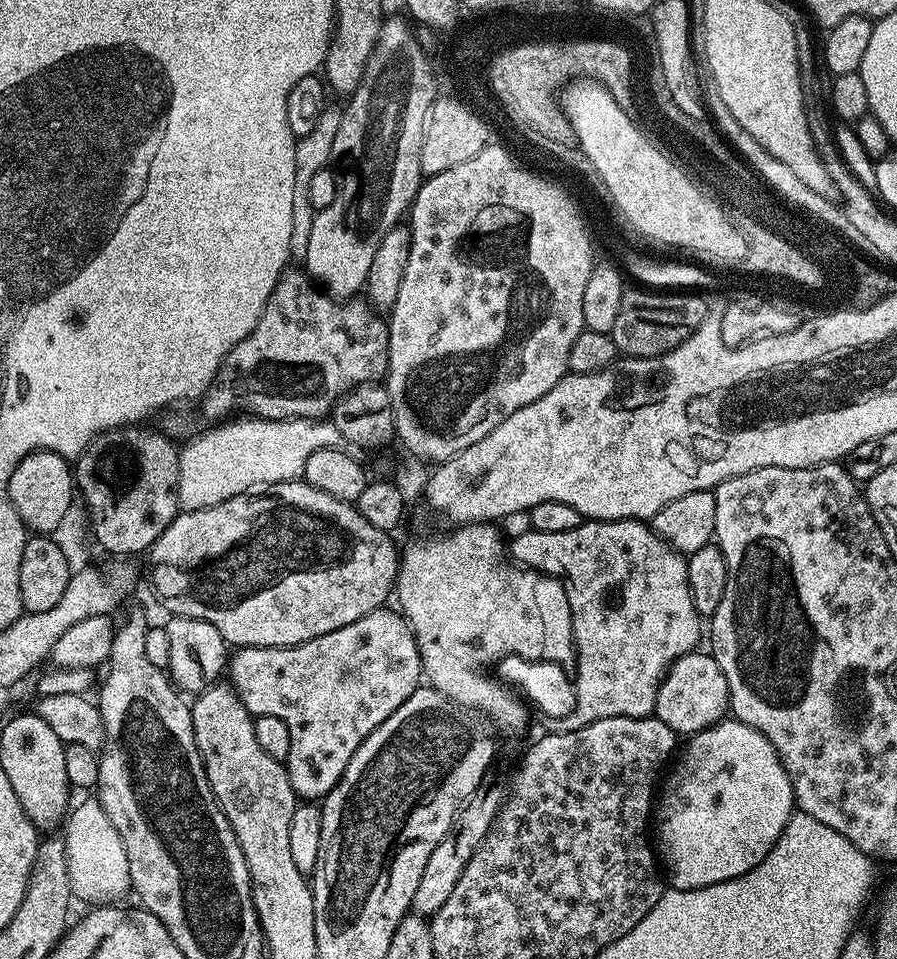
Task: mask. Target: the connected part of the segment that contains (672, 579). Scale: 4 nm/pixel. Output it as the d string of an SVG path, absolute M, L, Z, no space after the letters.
M585 519L574 530L565 530L562 534L542 534L541 532L528 531L520 537L510 540L510 551L515 556L520 556L526 562L528 569L543 572L549 578L559 578L566 590L566 598L570 602L572 611L572 639L574 641L574 661L576 660L576 674L574 672L574 685L576 689L577 706L568 716L555 721L554 728L558 732L573 732L582 726L590 726L602 718L618 718L629 716L650 716L656 711L656 695L660 683L668 675L668 669L676 660L682 658L687 652L693 651L700 640L700 623L702 617L696 611L694 598L690 594L688 585L688 562L681 553L677 552L671 544L659 536L647 523L639 520L590 520Z

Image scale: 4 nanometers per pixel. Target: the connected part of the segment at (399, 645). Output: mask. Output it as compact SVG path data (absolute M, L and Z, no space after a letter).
M388 606L377 608L376 611L358 618L358 622L350 622L350 626L342 626L342 630L330 630L330 634L322 634L318 638L294 646L286 646L285 648L236 648L233 651L233 656L231 653L226 672L227 675L232 675L230 687L235 692L236 697L244 703L246 710L251 712L253 717L273 716L274 718L282 718L282 722L286 722L286 730L290 730L290 754L286 761L286 767L290 778L290 786L296 791L296 795L301 801L316 802L321 799L319 796L325 795L327 797L331 793L332 787L342 778L342 774L346 770L350 758L358 750L358 746L362 746L364 739L374 730L378 730L378 726L382 726L382 722L386 722L386 718L390 718L390 714L394 714L394 710L398 710L398 706L402 706L402 702L406 702L406 698L410 698L410 694L414 694L416 689L421 687L422 669L416 636L403 615L396 610L391 612L390 609L391 607Z

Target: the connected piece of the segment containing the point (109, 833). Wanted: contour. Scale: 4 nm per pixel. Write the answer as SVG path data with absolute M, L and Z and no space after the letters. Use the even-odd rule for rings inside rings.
M89 798L80 805L73 807L66 817L68 836L63 837L66 850L68 870L66 879L72 889L71 895L77 901L85 900L88 906L112 906L124 895L129 895L130 862L126 850L122 846L122 838L118 830L106 818L106 810L102 810L99 800ZM80 899L80 900L79 900Z

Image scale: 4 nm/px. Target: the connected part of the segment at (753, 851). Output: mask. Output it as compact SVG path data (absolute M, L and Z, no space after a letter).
M725 718L705 732L689 735L687 740L688 745L679 749L676 765L674 760L672 773L665 780L663 777L654 800L654 848L672 888L698 890L754 870L786 830L794 814L794 797L788 772L774 746L742 721Z

